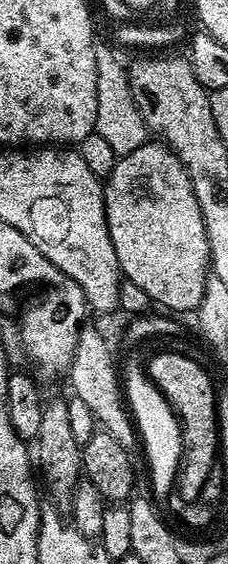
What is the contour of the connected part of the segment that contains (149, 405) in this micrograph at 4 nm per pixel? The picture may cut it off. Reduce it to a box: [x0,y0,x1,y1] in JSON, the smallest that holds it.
[123,349,183,501]

